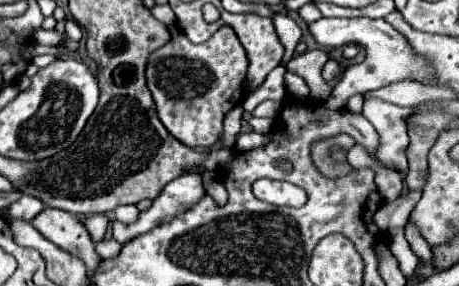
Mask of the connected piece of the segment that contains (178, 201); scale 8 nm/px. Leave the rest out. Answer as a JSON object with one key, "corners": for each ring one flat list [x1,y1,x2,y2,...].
{"corners":[[197,173,183,175,175,181,171,181,163,189,161,197,155,199,151,209,147,209,139,215,137,223,125,225,125,223,115,221,113,223,113,235,121,245,125,245,143,233,147,233,147,231,151,231,163,223,173,221,175,217,185,213,189,207,199,203,203,197,205,197,205,187,203,187,201,175,197,175]]}

